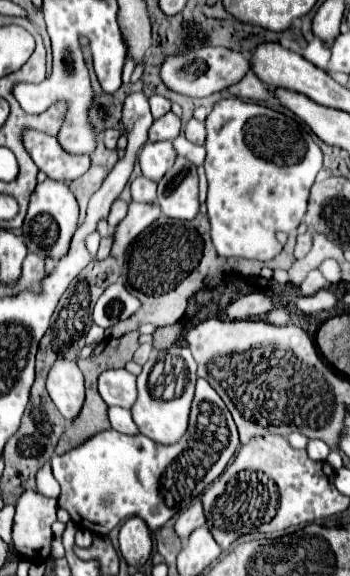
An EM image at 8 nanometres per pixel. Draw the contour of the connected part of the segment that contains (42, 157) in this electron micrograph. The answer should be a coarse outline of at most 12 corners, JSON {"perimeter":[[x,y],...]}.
{"perimeter":[[33,129],[23,144],[49,179],[77,179],[89,155],[61,151],[55,137]]}

